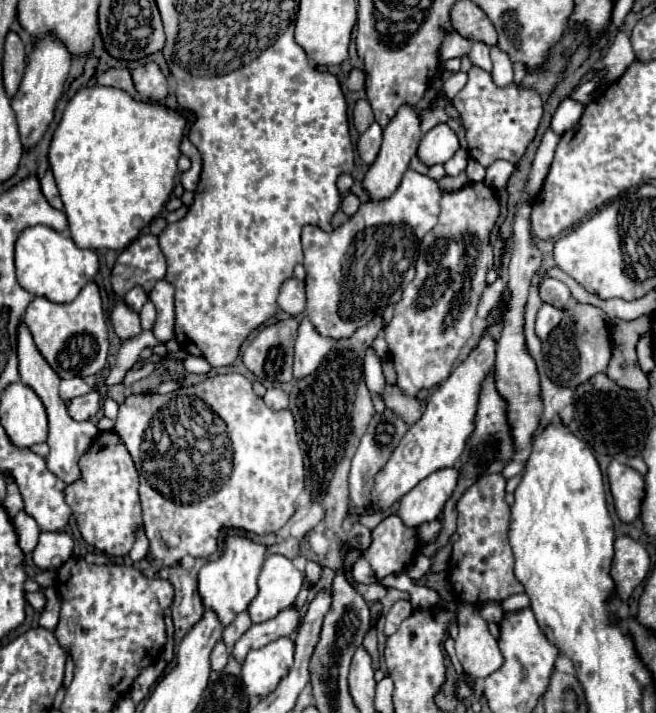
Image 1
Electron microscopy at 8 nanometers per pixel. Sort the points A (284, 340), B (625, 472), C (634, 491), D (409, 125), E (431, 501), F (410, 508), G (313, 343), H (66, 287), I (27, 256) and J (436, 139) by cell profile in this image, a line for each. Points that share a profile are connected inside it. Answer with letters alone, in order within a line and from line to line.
A
B C
D
E F
G
H I
J

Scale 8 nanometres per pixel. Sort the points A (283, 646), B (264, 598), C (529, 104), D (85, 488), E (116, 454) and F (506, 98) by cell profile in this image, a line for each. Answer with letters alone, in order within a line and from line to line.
A
B
C F
D E

